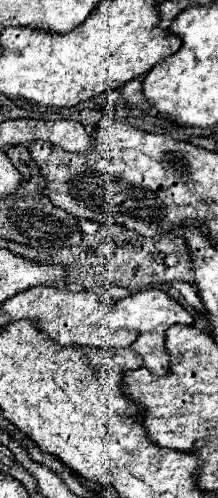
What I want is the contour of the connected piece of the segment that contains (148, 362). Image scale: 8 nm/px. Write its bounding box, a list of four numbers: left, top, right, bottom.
[102,288,192,376]

